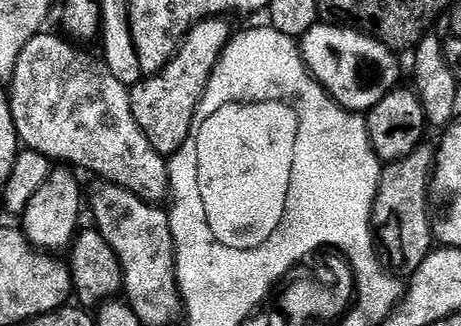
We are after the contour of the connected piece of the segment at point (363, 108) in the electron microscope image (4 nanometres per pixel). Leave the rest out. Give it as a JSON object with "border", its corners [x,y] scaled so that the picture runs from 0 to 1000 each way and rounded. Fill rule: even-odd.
{"border":[[[690,67],[655,113],[655,156],[659,193],[670,221],[685,236],[685,248],[701,270],[711,273],[711,291],[753,331],[759,344],[796,350],[805,331],[820,325],[846,285],[861,279],[868,245],[868,196],[859,187],[861,163],[835,135],[813,123],[809,110],[794,110],[787,98],[753,80],[731,80],[718,67]]]}

